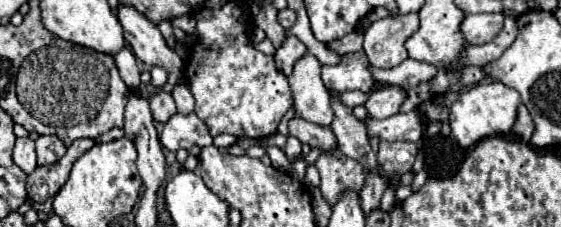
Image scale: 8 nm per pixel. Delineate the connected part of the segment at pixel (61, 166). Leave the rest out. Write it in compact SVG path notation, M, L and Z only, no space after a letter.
M74 141L62 159L58 159L52 165L36 167L34 173L28 175L28 179L26 179L28 197L32 197L38 203L46 201L48 197L54 197L66 183L74 161L78 157L82 157L92 145L94 145L94 141Z

